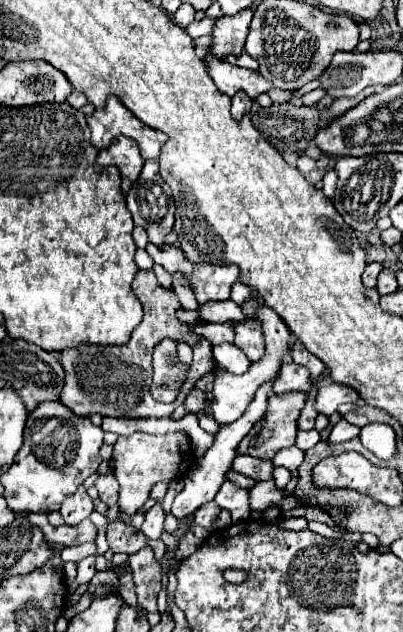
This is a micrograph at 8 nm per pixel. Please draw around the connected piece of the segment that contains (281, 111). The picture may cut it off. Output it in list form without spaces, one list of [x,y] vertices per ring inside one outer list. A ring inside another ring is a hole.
[[[370,86],[368,90],[362,90],[358,96],[354,98],[336,98],[334,104],[330,108],[316,108],[316,106],[300,106],[300,104],[272,104],[268,108],[260,108],[256,114],[252,114],[252,124],[256,126],[256,130],[260,130],[260,134],[280,152],[292,152],[298,154],[304,148],[308,148],[308,144],[314,138],[314,128],[316,126],[324,126],[326,122],[330,122],[332,118],[344,114],[346,110],[350,110],[352,106],[356,106],[358,102],[362,102],[366,96],[374,94],[376,88]]]

